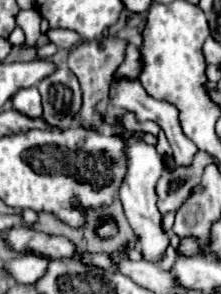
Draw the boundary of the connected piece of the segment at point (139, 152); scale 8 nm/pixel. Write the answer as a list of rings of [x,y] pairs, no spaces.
[[[113,126],[113,132],[127,136],[127,156],[129,156],[129,168],[127,168],[127,176],[125,176],[125,180],[121,184],[119,198],[123,202],[125,216],[127,216],[131,228],[135,230],[137,238],[141,240],[139,250],[141,250],[143,258],[157,264],[159,260],[163,260],[165,250],[169,246],[169,234],[165,232],[165,228],[161,228],[161,216],[163,214],[157,212],[157,192],[155,192],[157,180],[161,178],[161,172],[165,168],[163,166],[163,158],[155,152],[155,146],[149,146],[149,144],[141,142],[139,138],[129,136],[129,132],[125,128]]]

